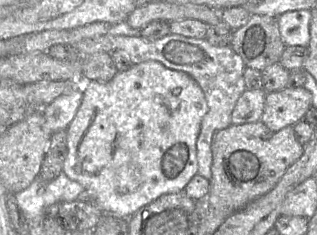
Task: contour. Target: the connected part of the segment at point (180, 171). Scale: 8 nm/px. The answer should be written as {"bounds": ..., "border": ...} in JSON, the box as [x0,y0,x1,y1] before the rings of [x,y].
{"bounds":[62,61,208,218],"border":[[[146,61],[130,66],[126,71],[119,72],[109,82],[82,82],[82,103],[68,125],[67,156],[64,160],[62,172],[71,180],[81,184],[85,190],[85,198],[89,199],[105,214],[113,214],[122,218],[130,218],[140,208],[158,199],[160,196],[184,191],[186,185],[198,172],[196,142],[201,129],[201,122],[208,111],[207,101],[199,84],[187,73],[165,67],[158,61]]]}

